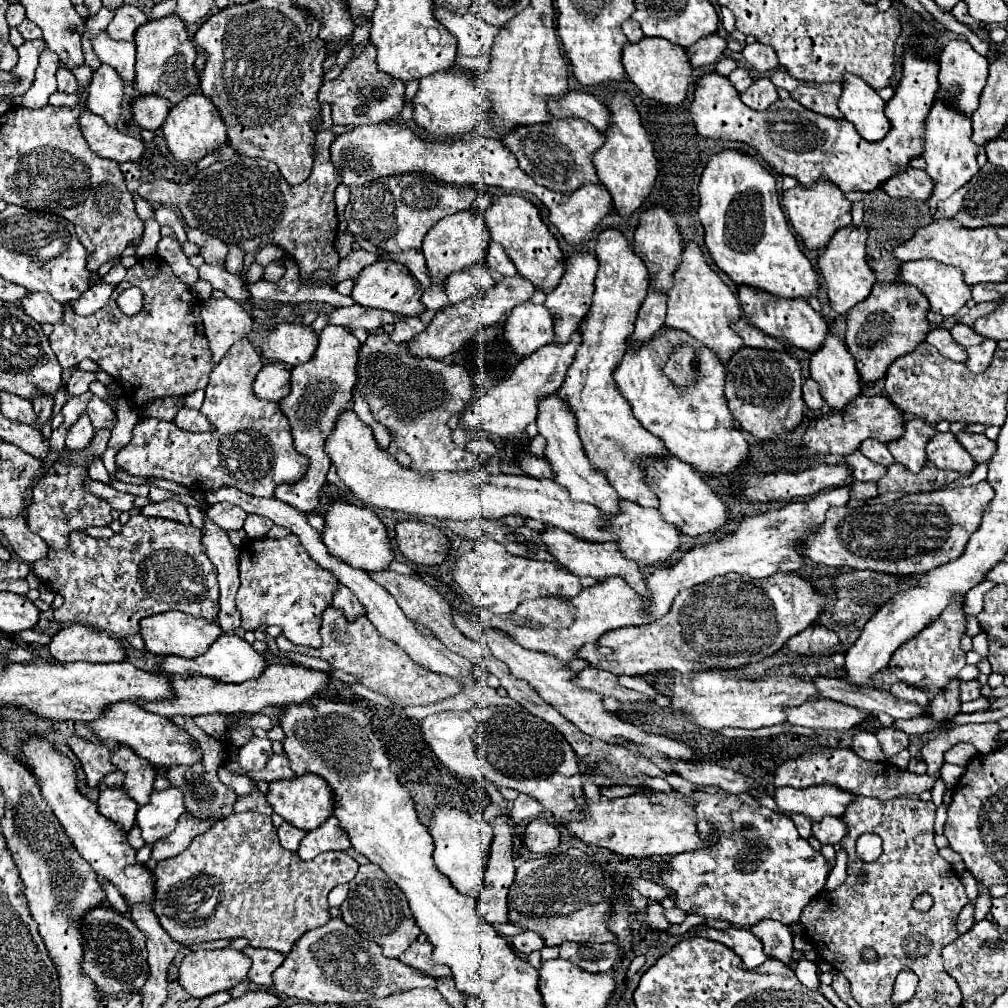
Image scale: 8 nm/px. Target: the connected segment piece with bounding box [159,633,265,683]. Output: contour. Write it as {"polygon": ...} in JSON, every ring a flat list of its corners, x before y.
{"polygon":[[223,633,221,637,217,637,209,647,209,651,199,657,183,659,177,655,165,655,159,661,159,671,165,675,203,675,223,683,241,683,247,679,255,679,257,675,263,673,263,669,265,669,265,657,257,653,243,637,233,633]]}

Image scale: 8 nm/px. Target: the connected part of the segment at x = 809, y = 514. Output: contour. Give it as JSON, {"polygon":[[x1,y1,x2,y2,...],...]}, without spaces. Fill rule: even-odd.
{"polygon":[[847,485,835,487,825,493,817,493,807,501,793,501,787,503,783,509,769,511,763,515,747,517,739,523,739,527,731,533,725,533,721,539,713,543,705,543,701,547,693,547,681,555,681,559,669,567,655,569,647,579,647,591,651,597,637,595,621,577,607,577,591,587,585,587,581,595,575,599,567,597,541,597,533,601,521,603,519,613,527,613,527,623,509,623,501,625,499,629,513,637,525,649,533,649,539,653,553,655,561,661,577,659,577,653,587,643,597,643,601,635,629,625,647,625,653,623,657,617,669,613,673,599,681,589,695,587,705,583,717,575,739,573,749,577,769,577,775,573,791,573,803,565,803,557,793,549,793,545,805,541,809,533,817,529,821,519,825,519,825,511,829,505,845,505,849,501]]}

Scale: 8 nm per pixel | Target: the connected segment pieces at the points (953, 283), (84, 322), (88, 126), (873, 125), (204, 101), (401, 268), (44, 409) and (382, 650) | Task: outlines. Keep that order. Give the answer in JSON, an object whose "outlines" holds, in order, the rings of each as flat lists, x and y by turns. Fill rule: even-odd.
{"outlines":[[[935,261,901,263,895,279,917,287,927,297,929,311,941,317,955,315,971,299,969,285,961,281,961,271]],[[139,259,135,267,127,269,125,281,117,285,109,303,93,315,77,315,65,305,65,321,55,325,49,335,61,367,73,367,83,359,93,359,107,371,137,407,151,399,187,395,203,389,209,381,211,353,207,349,205,331,201,329,199,299,187,289,161,259],[127,287,139,287,145,295,143,309,137,315,125,315,117,307,117,297]],[[89,109,81,111,77,121,79,121,83,137,87,139,89,147,97,155,101,155,105,159,119,161,119,163,139,161,143,157,143,153,145,153,143,139,129,137,129,135,123,135,123,133,115,131,113,127,109,127,103,121,103,117,97,117]],[[845,73,841,87,843,93,839,97,839,109,843,117,855,123,859,135,867,141,883,139,891,125,883,113,885,101,877,95,877,91,853,73]],[[193,93,183,101,179,101,175,107,171,107,163,125,163,135,175,159,191,163,191,161,199,161,207,153,217,151,227,139,227,129,213,101,209,101,209,97,205,97,203,93]],[[377,261,369,267,365,267,353,287,353,301,357,305,363,307,373,307,373,309,385,309,397,315,423,315,427,311,427,307,421,303,421,295,423,289,421,285,417,285,417,279,409,273,409,269,405,269,405,265,397,263,397,261]],[[41,399,41,401,35,401,33,403,33,407,35,407,35,411,37,411,37,415,39,415,39,421,37,421,37,429,41,429,47,421,49,421,49,417,51,417,51,409,53,409,53,401,49,401,49,399]],[[329,607,323,613,321,639,323,639,323,645,319,649,293,645,287,637,275,637,275,645,281,651,303,653,309,657,319,657,319,659,329,661,335,669,341,669,357,677,357,681,365,685,367,689,389,697,393,701,393,707,437,703,441,699,461,693,461,685,457,685,457,681,453,681,451,677,439,677,437,673,425,673,425,669,417,667,417,663,413,663,399,645,393,645,393,641,381,637,375,625,365,615,357,617,355,621,349,621,339,609]]]}

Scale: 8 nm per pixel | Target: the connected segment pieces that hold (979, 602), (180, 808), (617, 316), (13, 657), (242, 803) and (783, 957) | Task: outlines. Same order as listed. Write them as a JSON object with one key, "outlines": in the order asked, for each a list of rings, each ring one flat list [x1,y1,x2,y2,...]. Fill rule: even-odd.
{"outlines":[[[986,580,970,589,964,597,965,614,976,617,983,609,984,594,995,585,995,583]],[[169,787,163,791,153,791,151,801,141,805,137,811,137,825,147,843,169,835,177,819,185,813,185,797,179,787]],[[605,229,599,233,595,253,599,259,599,271,595,279,593,305,581,321,583,343,565,375,565,383,557,391,557,397,569,405,577,419,579,439,587,459,605,475,617,495,621,499,635,501,641,507,657,507,657,497,653,497,653,491,649,491,645,485,645,467,637,457,667,455,669,451,665,445,661,445,661,439,637,423,629,403,621,397,613,381,613,369,619,365,627,349,627,337,631,337,635,317,647,297,649,273,645,263,631,249,625,235,617,229]],[[17,647,9,652,7,661,9,661,9,663,30,662,33,660,33,654,29,650,29,648]],[[261,791,239,797,237,803,235,803,235,813,241,813,241,811,259,811,259,813,265,813,265,815,273,813,271,805,267,803,267,799,265,799,265,795]],[[759,921,751,927,751,933,763,943,763,951,779,961,785,961,787,965,795,967,797,963,791,959,793,953,793,933,789,927,781,925,779,921]]]}

